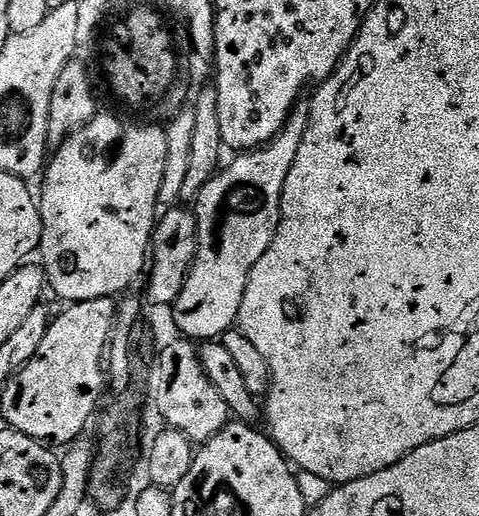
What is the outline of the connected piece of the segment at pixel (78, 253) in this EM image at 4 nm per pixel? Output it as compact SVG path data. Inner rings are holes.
M106 111L99 112L97 117L91 119L80 131L76 131L64 144L57 146L58 153L49 158L44 169L42 181L42 197L40 193L40 208L42 211L42 244L40 246L40 261L46 270L46 280L52 293L62 300L62 303L87 301L88 299L117 298L125 294L129 285L138 281L138 276L145 274L148 269L148 254L152 249L154 227L160 216L158 196L160 183L164 179L164 167L168 159L168 139L165 128L157 129L154 125L125 125L118 117L109 117Z

